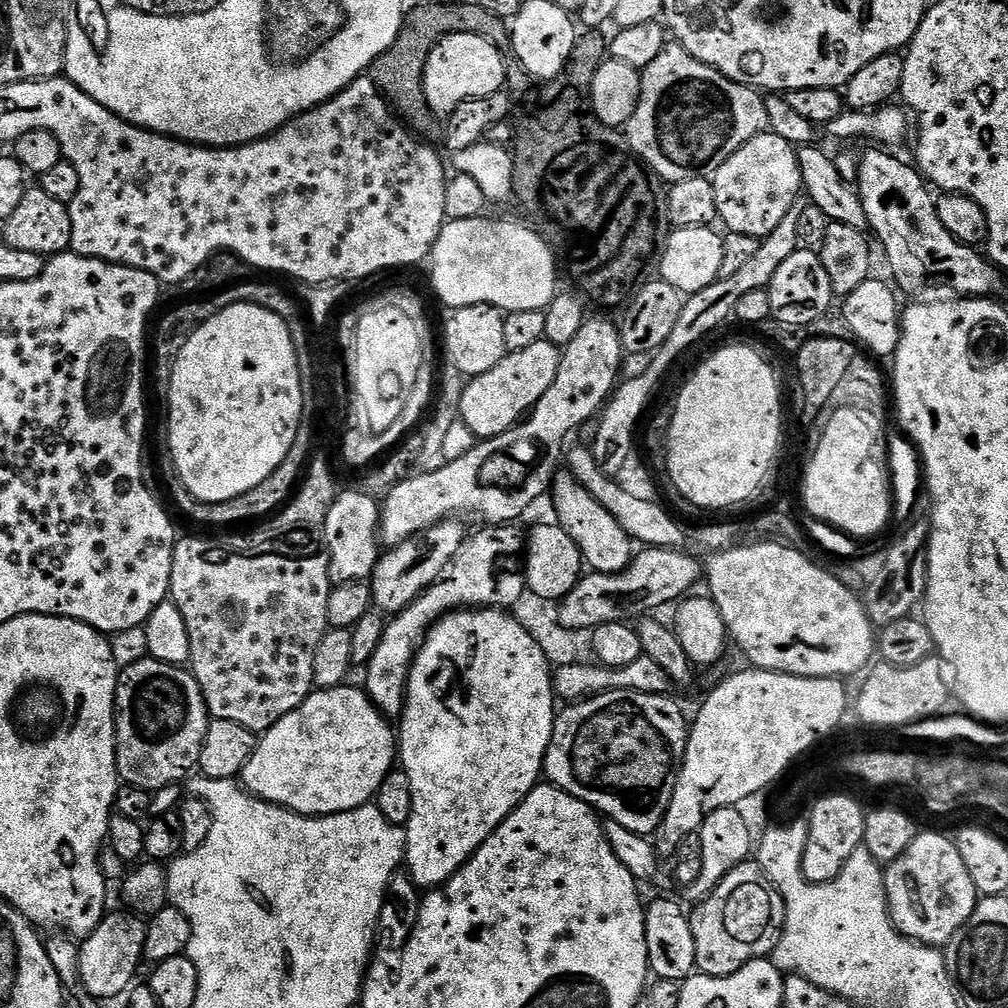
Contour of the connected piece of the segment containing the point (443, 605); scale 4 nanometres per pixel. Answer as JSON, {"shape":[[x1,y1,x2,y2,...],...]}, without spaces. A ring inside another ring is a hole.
{"shape":[[512,526,485,527,483,529,485,532,478,533,473,541,471,539,465,545,463,551,451,565,450,575,434,584,409,608,405,608,403,612,399,613,393,619,396,620,393,624,391,621,385,627,382,642,366,669,366,675,368,675,366,691,383,716,396,718,403,713,404,701,408,694,408,672,411,671,412,664,420,653,420,648,424,645,424,640,431,632,433,624,439,623,445,616,457,610,508,610,511,609,511,604,518,603,523,596,526,596,526,572,522,567,522,557,526,552,526,540,525,537,520,537,514,529,515,527]]}

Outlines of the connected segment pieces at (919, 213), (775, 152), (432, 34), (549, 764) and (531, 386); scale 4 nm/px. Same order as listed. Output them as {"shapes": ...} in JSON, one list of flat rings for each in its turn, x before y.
{"shapes":[[[884,150,872,151,876,152,863,153,859,159,858,191,868,216,867,227,872,228,871,235,877,236,886,254,888,266,897,284,895,287,902,294,904,292,913,303,924,305,951,304,997,295,996,292,1004,286,1003,273,977,249,958,243,950,230,942,226,942,218,938,218,936,209,937,197,919,171,911,163,903,164,896,154]],[[771,130,758,135,738,149,714,174,719,223,724,223,730,231,740,236,765,238,786,218,791,208,797,207,796,195,801,195,803,182,797,149,788,144,786,138,778,138]],[[474,2,468,4,420,4,409,11,404,18,404,25,394,43,387,48,370,69,370,79,388,101,389,108,402,121,409,132,421,141,436,146,444,139,446,131,441,117,430,110,424,93,424,67,434,50,434,46,443,36,450,34,474,34,482,37,490,46,494,46,505,54,512,51,512,34,509,25,503,20,494,18,494,14,486,14,482,6]],[[638,692,631,698,633,700,620,700,586,717,581,724,576,720,557,719,548,753,544,755,543,775,547,783,588,804,611,823,652,838,656,831,663,829,675,796,677,777,690,746,690,724,684,721,679,706,665,695,648,696]],[[548,340,534,342,521,352,509,352,504,360,482,376,467,381,460,394,459,419,476,438,491,438,510,432,522,418,527,417,536,403,554,382,560,366,562,352]]]}

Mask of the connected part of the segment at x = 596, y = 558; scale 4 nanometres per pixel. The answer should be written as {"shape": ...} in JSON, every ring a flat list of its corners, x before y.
{"shape":[[570,474,557,475,551,489,550,497,556,503,555,523,574,538,585,565,589,564,592,572,604,572,614,576,624,571,634,559,634,541,622,530,622,526,589,492]]}

